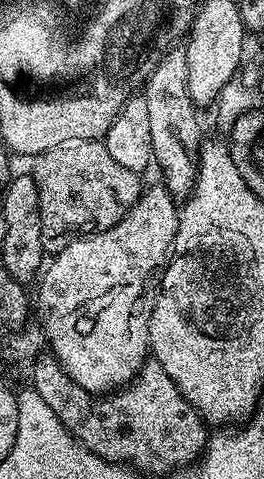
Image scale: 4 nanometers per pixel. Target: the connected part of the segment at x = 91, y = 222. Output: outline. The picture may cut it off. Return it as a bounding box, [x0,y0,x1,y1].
[32,138,144,254]

